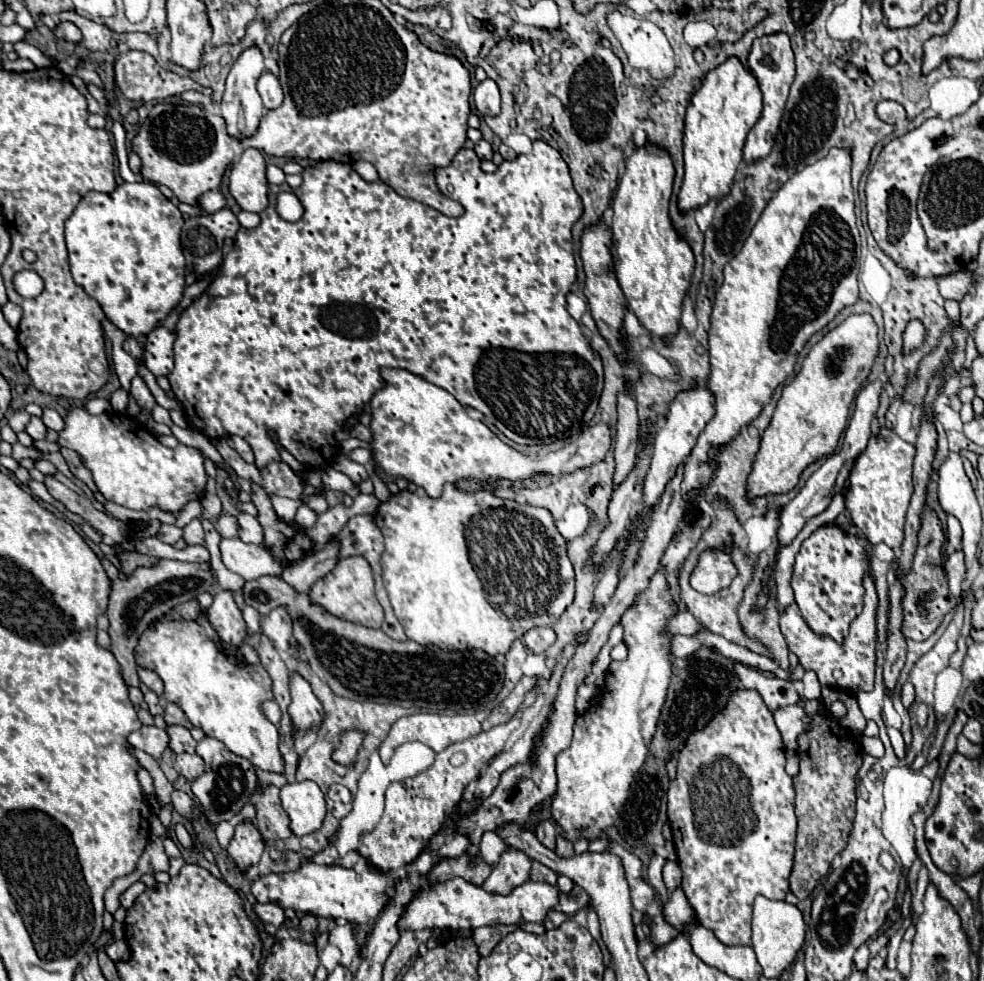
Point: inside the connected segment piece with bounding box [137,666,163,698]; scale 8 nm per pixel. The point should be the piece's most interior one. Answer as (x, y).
(148, 677)

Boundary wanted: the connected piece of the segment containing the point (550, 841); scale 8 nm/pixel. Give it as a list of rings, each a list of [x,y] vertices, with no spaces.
[[[541,820],[541,822],[535,826],[535,836],[537,836],[537,840],[539,840],[543,846],[547,846],[549,850],[553,850],[553,846],[555,846],[555,836],[557,836],[557,828],[555,828],[553,822],[549,822],[549,820]]]

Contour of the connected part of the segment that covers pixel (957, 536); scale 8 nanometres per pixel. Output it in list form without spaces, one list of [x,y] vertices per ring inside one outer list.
[[[949,514],[947,516],[947,546],[945,546],[945,552],[951,554],[957,548],[961,548],[961,524],[953,514]]]

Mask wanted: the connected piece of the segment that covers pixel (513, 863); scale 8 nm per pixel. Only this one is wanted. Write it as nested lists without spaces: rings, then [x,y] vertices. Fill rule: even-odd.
[[[507,846],[507,850],[501,854],[499,864],[495,864],[491,876],[485,880],[483,888],[497,894],[509,894],[509,890],[529,880],[529,870],[531,858],[525,852]]]

